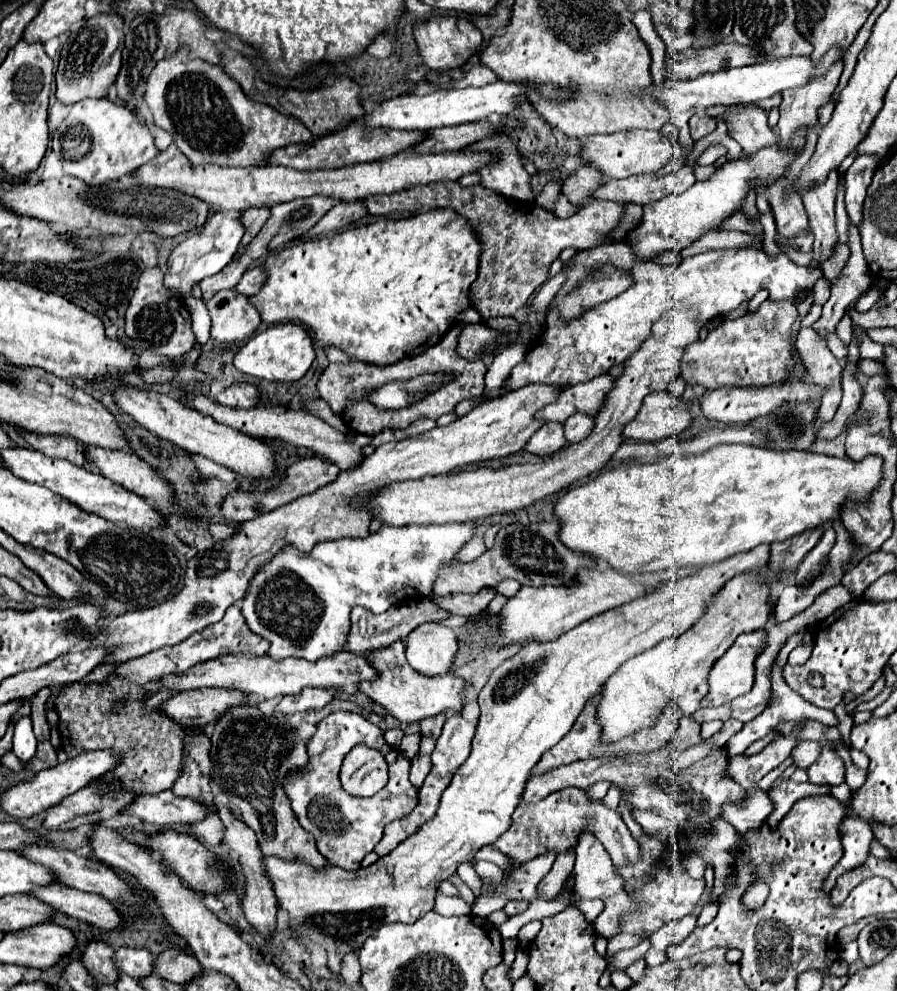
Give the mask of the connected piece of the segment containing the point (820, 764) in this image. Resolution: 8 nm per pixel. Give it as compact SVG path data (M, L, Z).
M830 741L820 743L818 759L808 767L808 781L816 785L840 785L844 783L844 761L832 749Z

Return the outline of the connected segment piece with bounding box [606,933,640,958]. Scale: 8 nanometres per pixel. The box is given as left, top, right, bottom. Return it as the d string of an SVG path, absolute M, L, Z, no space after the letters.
M618 933L618 935L614 935L614 937L608 939L606 953L608 957L611 958L618 953L618 951L628 949L628 947L632 947L632 945L636 945L636 943L640 943L640 937L636 937L636 935L628 935L628 933Z

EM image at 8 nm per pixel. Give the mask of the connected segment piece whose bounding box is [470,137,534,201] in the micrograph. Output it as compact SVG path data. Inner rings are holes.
M492 137L492 141L480 141L480 145L470 145L470 149L500 149L500 153L504 153L504 161L500 161L500 165L480 169L484 187L508 199L534 201L530 175L524 171L522 157L510 137Z

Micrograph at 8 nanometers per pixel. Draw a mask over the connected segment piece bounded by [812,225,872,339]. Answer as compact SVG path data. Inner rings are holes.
M850 225L850 243L852 255L842 271L842 275L834 281L832 295L824 305L822 317L812 325L814 331L826 339L828 333L836 333L836 325L844 317L846 307L860 295L860 291L868 289L872 285L872 277L868 273L868 263L864 259L864 253L860 249L860 233L854 225Z

